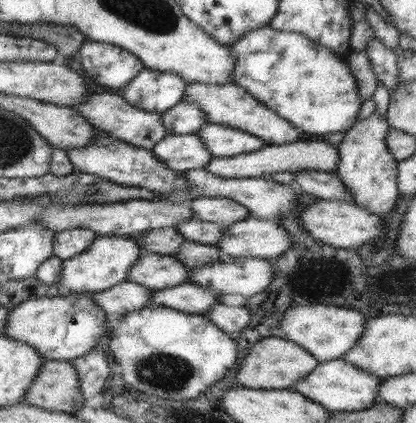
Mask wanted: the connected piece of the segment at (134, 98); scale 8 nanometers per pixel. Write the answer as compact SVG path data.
M144 67L125 88L118 89L128 103L146 111L163 113L186 94L188 82L180 75Z

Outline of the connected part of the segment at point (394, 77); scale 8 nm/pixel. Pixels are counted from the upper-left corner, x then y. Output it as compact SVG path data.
M378 38L370 40L366 52L370 58L376 78L384 86L392 90L398 86L400 71L398 71L398 56L389 50Z

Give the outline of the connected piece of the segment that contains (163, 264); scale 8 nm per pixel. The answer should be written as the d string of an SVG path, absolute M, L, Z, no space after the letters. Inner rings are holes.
M148 252L136 261L126 281L140 283L152 290L188 283L190 273L193 272L174 255Z

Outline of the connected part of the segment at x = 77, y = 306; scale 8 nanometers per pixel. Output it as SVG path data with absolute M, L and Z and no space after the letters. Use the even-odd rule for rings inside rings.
M90 292L29 298L14 306L1 334L28 343L48 360L72 361L98 346L106 333L106 311L92 299Z

